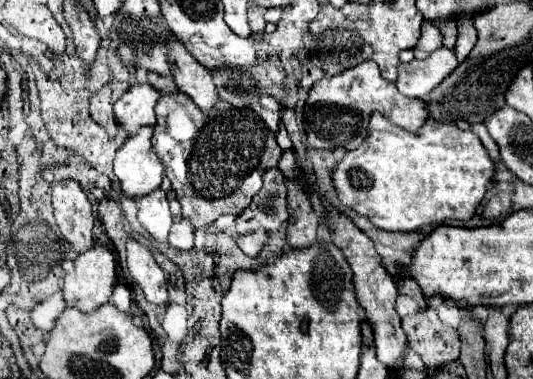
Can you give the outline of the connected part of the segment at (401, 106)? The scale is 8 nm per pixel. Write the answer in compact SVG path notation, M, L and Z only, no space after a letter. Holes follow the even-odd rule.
M362 62L362 66L318 80L308 94L306 110L308 112L304 112L304 128L308 134L308 146L326 150L334 150L338 146L346 150L358 148L366 138L366 126L372 112L384 114L390 122L410 132L416 132L426 122L426 106L422 106L422 100L400 94L394 82L386 82L382 78L374 62ZM344 108L352 112L340 112Z

